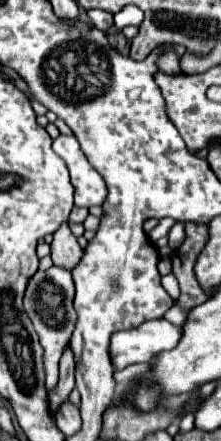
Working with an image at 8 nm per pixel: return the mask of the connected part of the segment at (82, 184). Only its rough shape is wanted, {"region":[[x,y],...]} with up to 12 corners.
{"region":[[59,135],[53,151],[67,163],[75,205],[101,205],[103,177],[85,159],[77,139]]}

